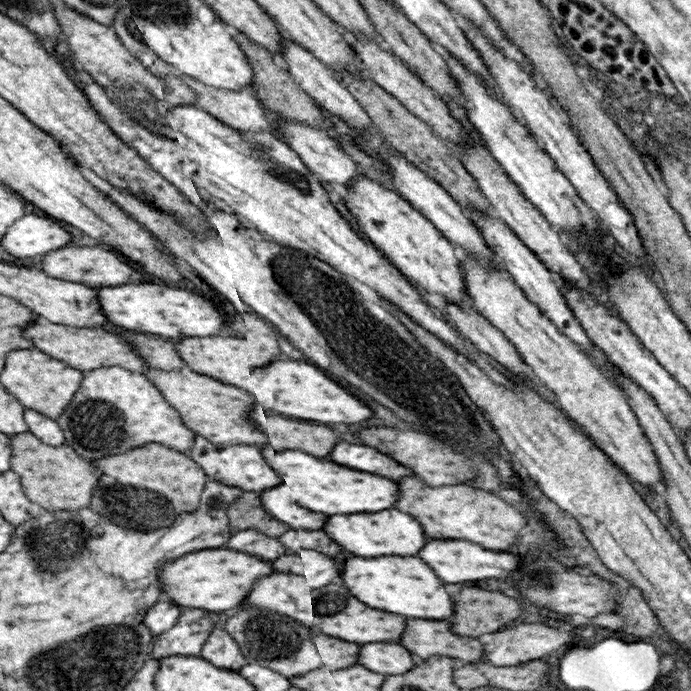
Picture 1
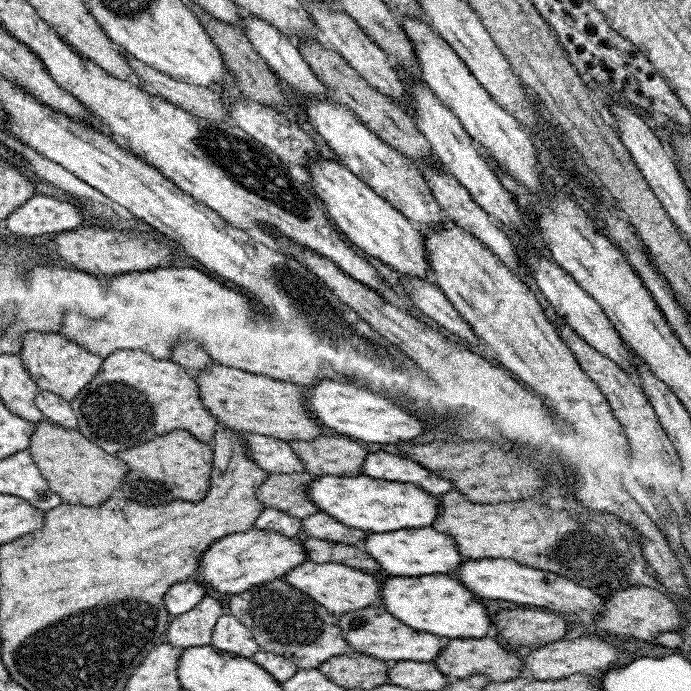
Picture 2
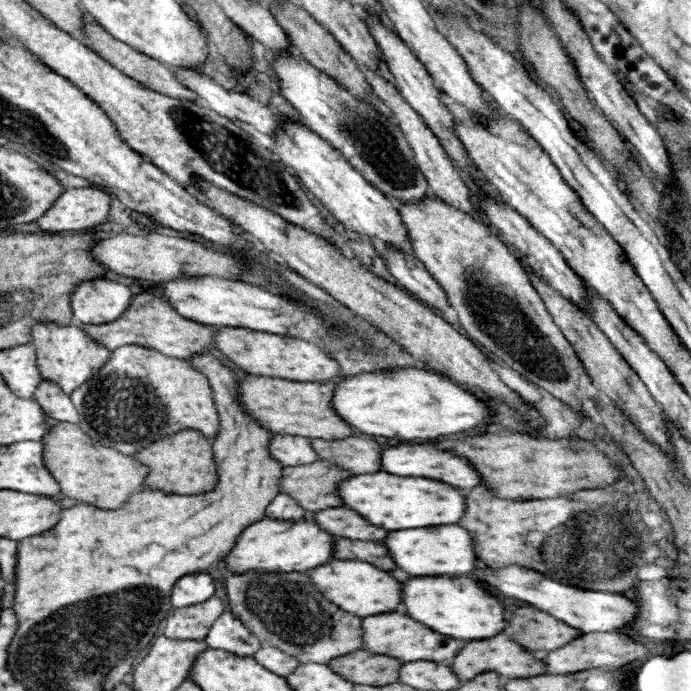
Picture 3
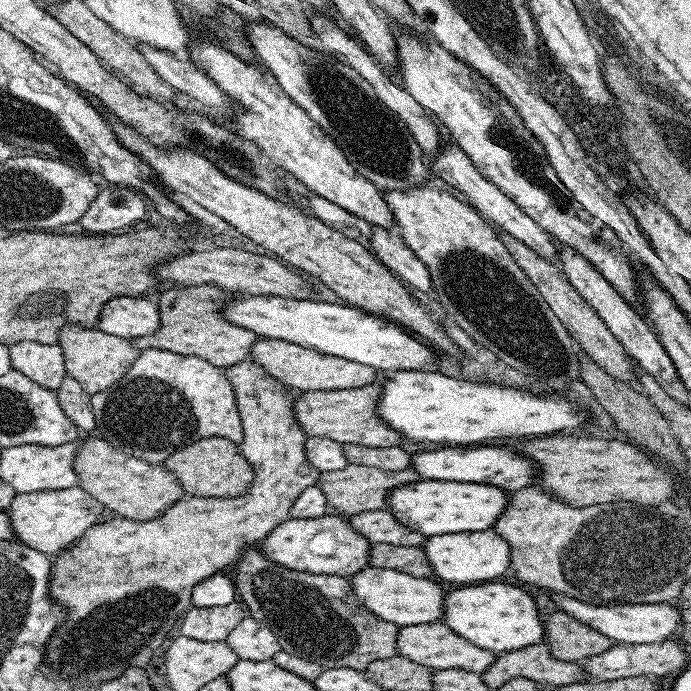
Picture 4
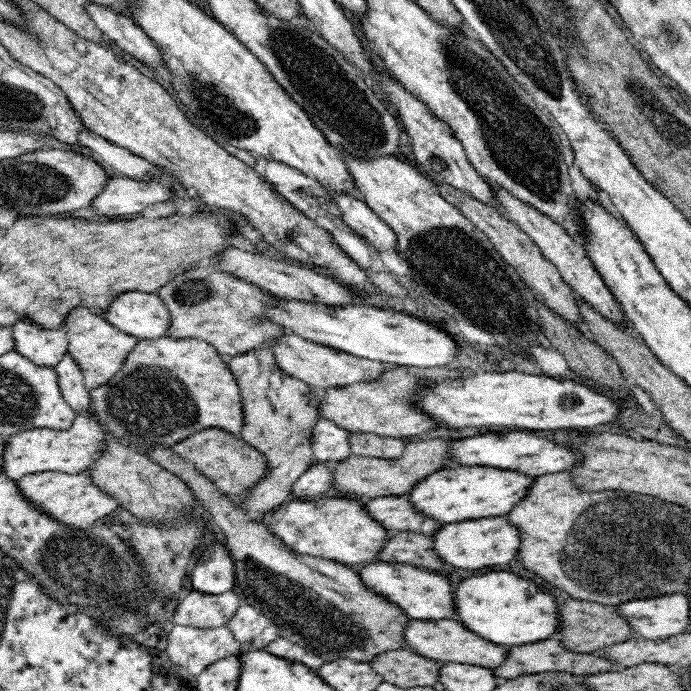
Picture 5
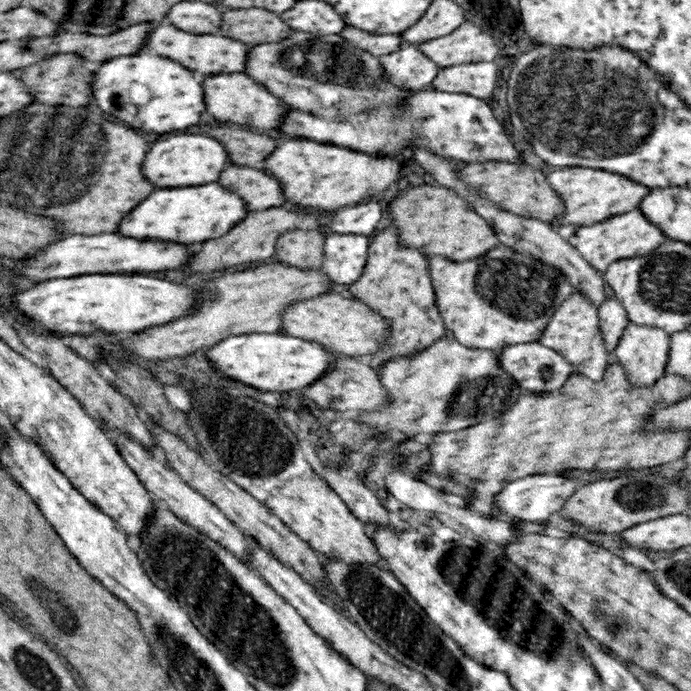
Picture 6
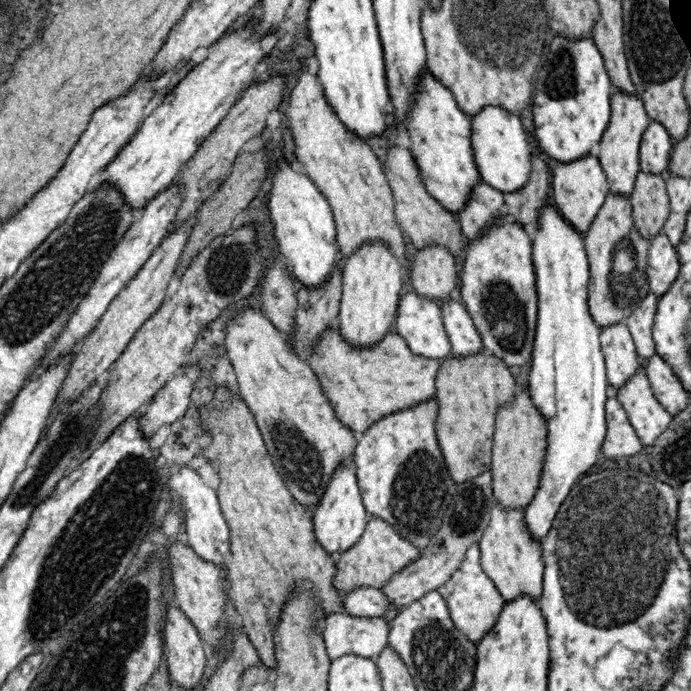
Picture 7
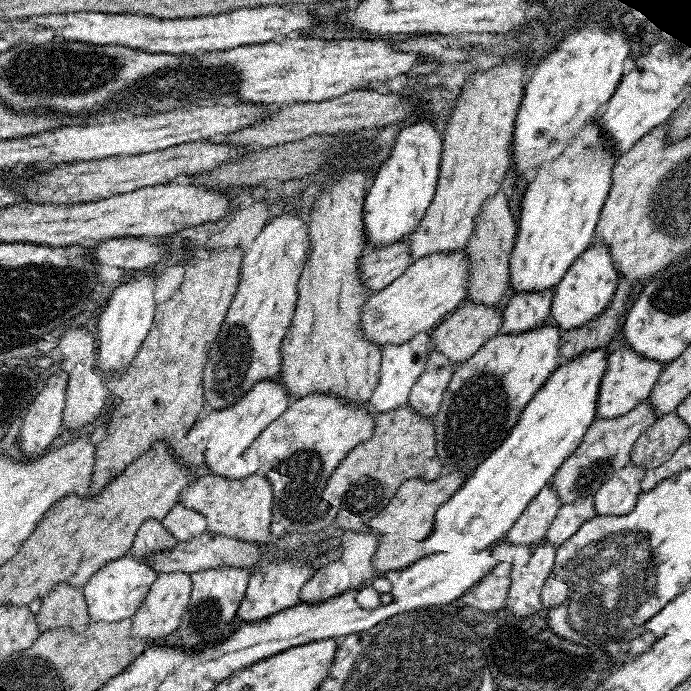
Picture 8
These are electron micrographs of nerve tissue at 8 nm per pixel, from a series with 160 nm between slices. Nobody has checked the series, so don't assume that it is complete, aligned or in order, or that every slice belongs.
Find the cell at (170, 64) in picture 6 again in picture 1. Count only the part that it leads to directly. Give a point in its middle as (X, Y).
(407, 587)

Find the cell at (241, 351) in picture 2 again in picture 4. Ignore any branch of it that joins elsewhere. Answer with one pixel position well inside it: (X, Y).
(296, 367)

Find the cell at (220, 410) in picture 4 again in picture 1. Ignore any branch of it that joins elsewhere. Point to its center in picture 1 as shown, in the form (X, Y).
(115, 409)

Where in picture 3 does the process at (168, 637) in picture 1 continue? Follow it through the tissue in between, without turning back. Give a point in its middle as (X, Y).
(194, 622)

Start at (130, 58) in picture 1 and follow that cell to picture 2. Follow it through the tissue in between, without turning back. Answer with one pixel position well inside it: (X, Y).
(57, 4)

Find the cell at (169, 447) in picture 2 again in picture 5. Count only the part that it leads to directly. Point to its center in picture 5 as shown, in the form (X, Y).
(232, 464)

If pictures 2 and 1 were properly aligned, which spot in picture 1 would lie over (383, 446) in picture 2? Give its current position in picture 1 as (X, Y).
(370, 430)

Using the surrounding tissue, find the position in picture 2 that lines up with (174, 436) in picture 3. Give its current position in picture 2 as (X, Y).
(182, 438)

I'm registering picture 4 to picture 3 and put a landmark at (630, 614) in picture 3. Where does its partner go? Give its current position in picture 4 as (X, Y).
(642, 622)

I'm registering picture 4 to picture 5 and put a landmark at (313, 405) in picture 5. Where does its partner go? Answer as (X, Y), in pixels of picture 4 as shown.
(325, 413)

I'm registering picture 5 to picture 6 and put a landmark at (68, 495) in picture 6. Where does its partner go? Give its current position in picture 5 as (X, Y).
(630, 209)

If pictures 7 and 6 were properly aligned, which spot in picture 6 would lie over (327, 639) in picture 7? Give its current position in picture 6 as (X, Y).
(636, 396)

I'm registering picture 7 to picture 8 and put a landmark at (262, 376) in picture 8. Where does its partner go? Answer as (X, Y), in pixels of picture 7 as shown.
(319, 422)

